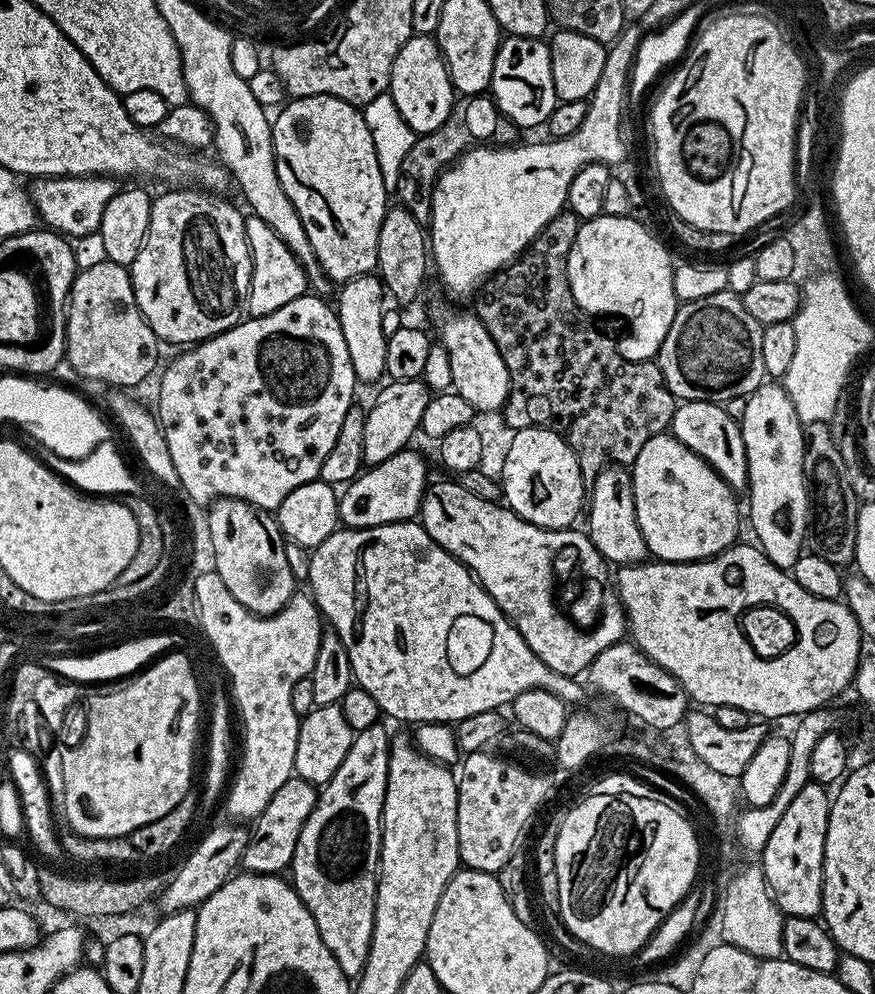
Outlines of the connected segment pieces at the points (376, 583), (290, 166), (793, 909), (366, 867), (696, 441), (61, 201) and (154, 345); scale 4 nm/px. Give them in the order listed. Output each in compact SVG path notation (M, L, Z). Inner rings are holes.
M401 522L383 524L373 528L340 526L330 534L330 538L326 538L326 542L311 549L310 553L309 576L306 581L307 587L312 587L310 595L316 601L316 607L319 608L321 617L330 625L331 631L336 633L342 646L346 646L346 654L350 658L352 667L353 681L359 687L364 688L366 694L370 694L370 698L374 698L374 702L378 702L380 711L385 717L393 716L396 720L409 720L409 725L412 726L437 722L459 722L470 718L470 714L482 714L503 709L503 704L504 707L511 705L512 700L518 698L518 694L531 688L541 688L554 694L565 706L573 706L572 704L578 703L583 698L584 688L579 684L581 681L550 670L550 666L546 666L546 662L538 659L534 650L530 650L530 646L526 646L522 634L518 634L518 630L506 618L504 611L496 605L494 598L490 598L490 594L486 594L486 590L476 581L472 571L461 560L454 559L442 546L438 546L438 542L434 542L434 538L430 538L430 534L423 524Z
M297 96L276 113L272 145L278 182L298 210L318 262L333 282L369 275L376 267L378 230L390 207L390 189L382 182L374 138L370 138L363 111L342 98Z
M809 782L798 790L794 802L786 806L786 814L782 814L778 826L774 826L774 834L770 834L770 842L766 842L762 853L764 877L772 901L785 917L810 919L821 915L824 907L824 847L831 809L829 789L825 785Z
M383 723L370 726L352 737L350 750L342 758L342 766L334 770L327 784L319 789L316 808L298 834L297 848L290 865L290 883L300 896L300 901L310 910L322 934L322 942L334 954L345 976L355 978L366 966L368 951L372 945L374 914L376 913L376 883L380 877L380 819L386 798L388 781L388 745L390 732Z
M705 400L677 403L670 432L678 442L682 442L682 446L704 459L732 489L747 489L748 459L746 446L742 442L742 430L739 423L726 414L723 404L711 404Z
M41 176L30 184L30 195L36 215L49 229L65 238L79 238L99 233L102 213L118 191L113 177L102 176Z
M106 259L99 262L98 266L77 271L72 280L72 290L68 293L64 343L66 364L78 375L88 380L97 380L100 384L112 384L108 386L116 390L132 390L135 384L142 383L152 371L157 371L156 359L160 356L161 345L134 298L132 274L125 265Z

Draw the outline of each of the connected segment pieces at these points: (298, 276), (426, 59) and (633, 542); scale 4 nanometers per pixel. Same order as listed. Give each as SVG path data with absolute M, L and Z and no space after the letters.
M249 215L244 221L244 229L248 249L252 255L247 315L265 316L274 310L282 310L286 302L294 302L294 298L305 295L310 288L308 276L304 273L298 258L290 250L290 246L286 246L286 242L282 242L282 238L278 238L278 234L274 234L274 230L270 230L270 226L266 226L266 222L262 222L262 218L257 216Z
M413 34L400 47L392 67L390 94L394 98L394 106L398 106L398 114L406 118L413 132L433 132L446 122L446 118L452 113L454 89L448 73L448 63L432 36Z
M609 466L596 476L586 500L586 516L587 512L586 534L609 565L643 564L649 559L650 553L646 546L646 538L642 538L642 530L638 526L636 517L632 473L627 467Z

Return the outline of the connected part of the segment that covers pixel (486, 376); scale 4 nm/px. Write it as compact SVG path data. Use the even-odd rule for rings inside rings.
M440 308L436 312L436 328L440 331L438 342L450 358L454 391L466 398L477 413L499 413L508 400L508 371L506 362L502 362L502 354L498 354L498 346L494 346L494 338L490 338L479 316L472 310L459 312L456 308Z

